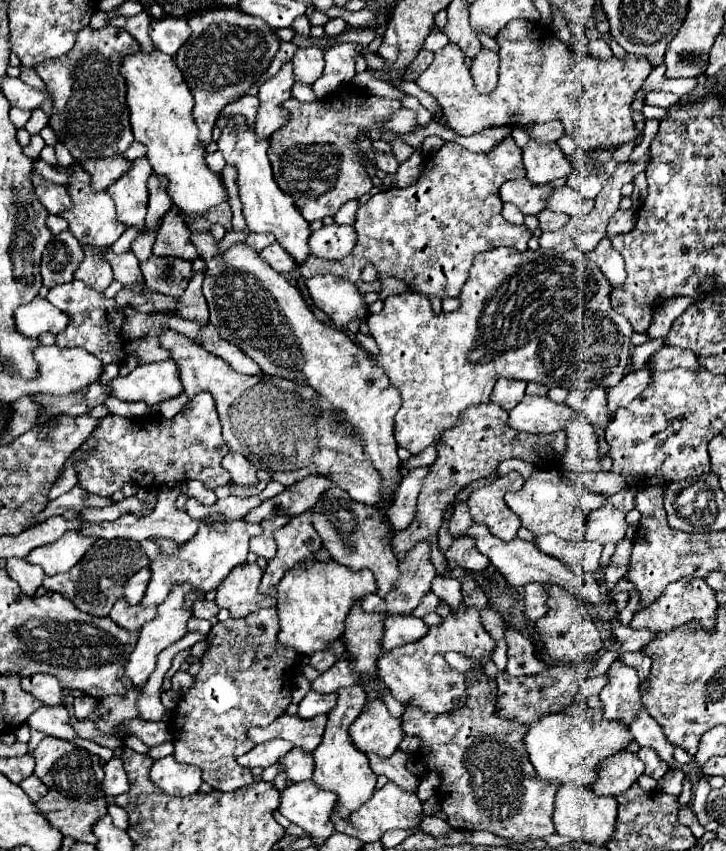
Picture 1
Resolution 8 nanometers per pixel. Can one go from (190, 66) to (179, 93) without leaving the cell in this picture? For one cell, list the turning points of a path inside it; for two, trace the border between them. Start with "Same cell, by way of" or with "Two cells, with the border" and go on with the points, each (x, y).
Two cells, with the border (175, 56), (176, 65), (183, 73), (183, 78), (186, 80), (194, 96), (195, 105), (192, 109), (192, 115), (198, 126), (198, 141), (201, 144)

